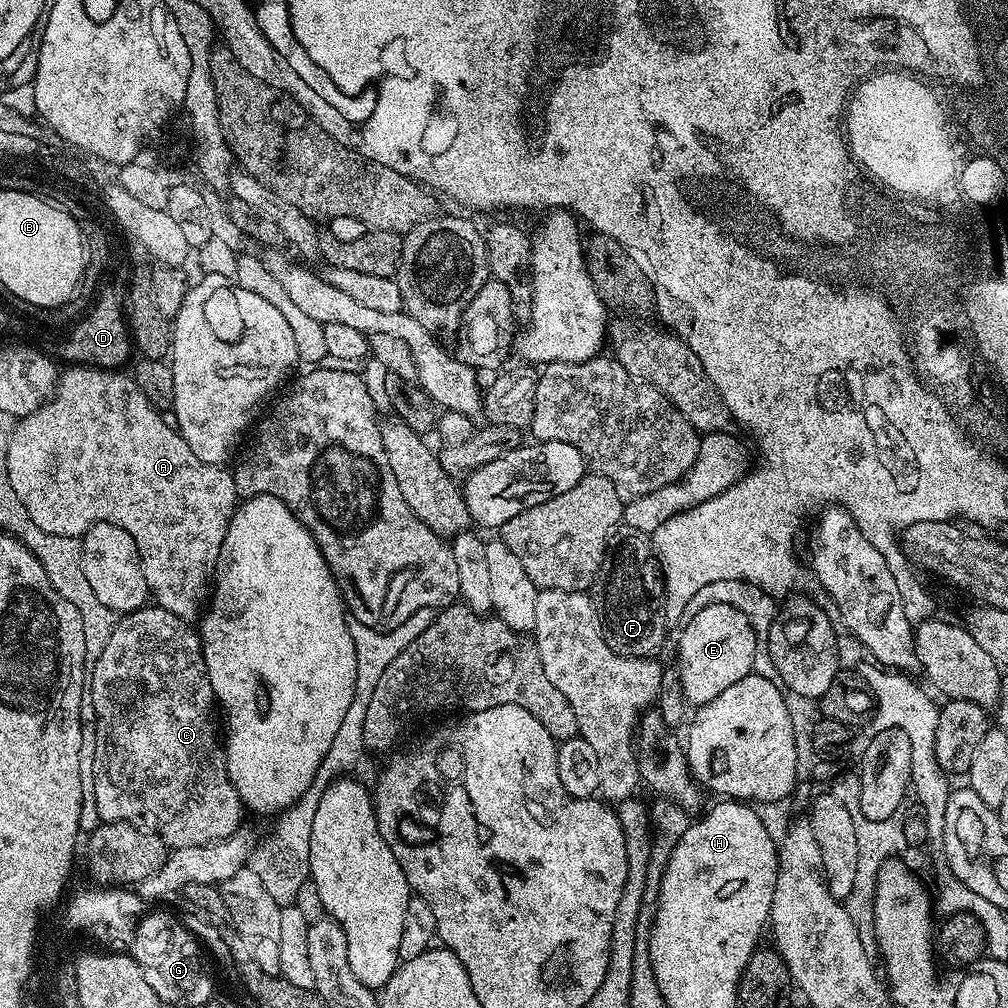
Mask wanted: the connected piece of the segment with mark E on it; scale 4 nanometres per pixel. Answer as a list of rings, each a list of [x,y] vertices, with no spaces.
[[[708,604],[679,629],[680,681],[689,705],[699,706],[718,698],[722,690],[753,675],[758,641],[750,618],[729,604]]]

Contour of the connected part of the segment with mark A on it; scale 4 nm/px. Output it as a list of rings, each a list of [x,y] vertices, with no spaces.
[[[65,367],[59,373],[59,380],[51,399],[33,413],[15,421],[12,437],[8,440],[6,450],[6,470],[10,478],[10,486],[14,486],[14,494],[22,498],[22,506],[26,506],[26,514],[30,514],[34,526],[38,526],[38,530],[46,530],[46,534],[83,537],[84,531],[98,522],[110,522],[114,526],[122,526],[122,530],[126,530],[126,534],[130,534],[130,538],[134,538],[138,546],[142,574],[146,574],[146,586],[151,599],[159,607],[170,610],[170,614],[174,614],[179,620],[192,622],[192,619],[195,621],[201,615],[214,584],[226,530],[238,507],[238,480],[235,475],[232,477],[227,472],[229,469],[225,465],[202,462],[202,458],[198,458],[198,454],[194,454],[194,450],[186,446],[179,431],[169,421],[168,425],[160,417],[163,415],[147,400],[146,394],[137,386],[133,377],[128,374],[123,376],[124,374],[123,371],[107,368]]]

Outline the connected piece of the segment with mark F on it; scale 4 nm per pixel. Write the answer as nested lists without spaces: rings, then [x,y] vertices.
[[[631,530],[623,534],[608,543],[600,572],[596,575],[594,599],[598,618],[604,627],[606,642],[615,652],[652,658],[664,644],[664,574],[647,535]]]

